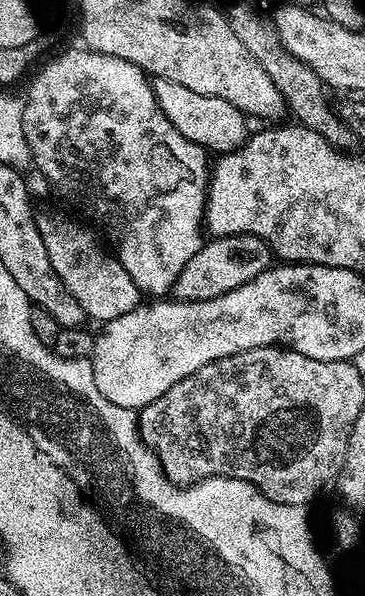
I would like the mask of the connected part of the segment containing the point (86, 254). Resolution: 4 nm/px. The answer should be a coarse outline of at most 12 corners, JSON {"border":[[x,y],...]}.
{"border":[[37,219],[48,259],[87,318],[120,319],[140,291],[99,234]]}

